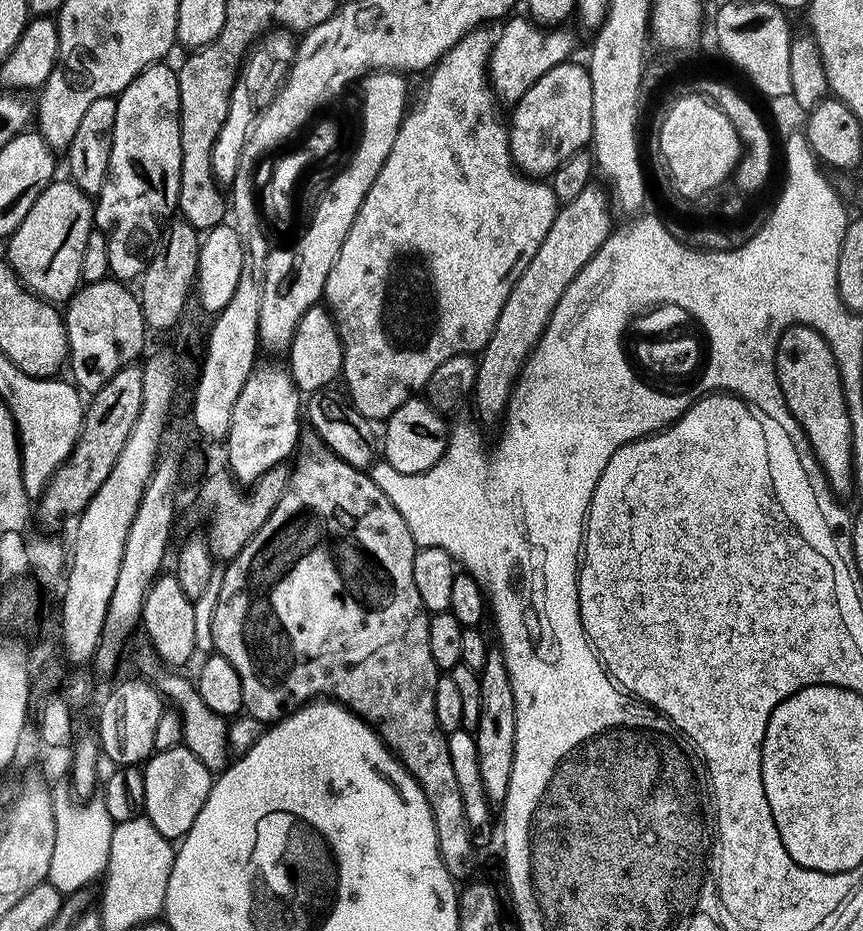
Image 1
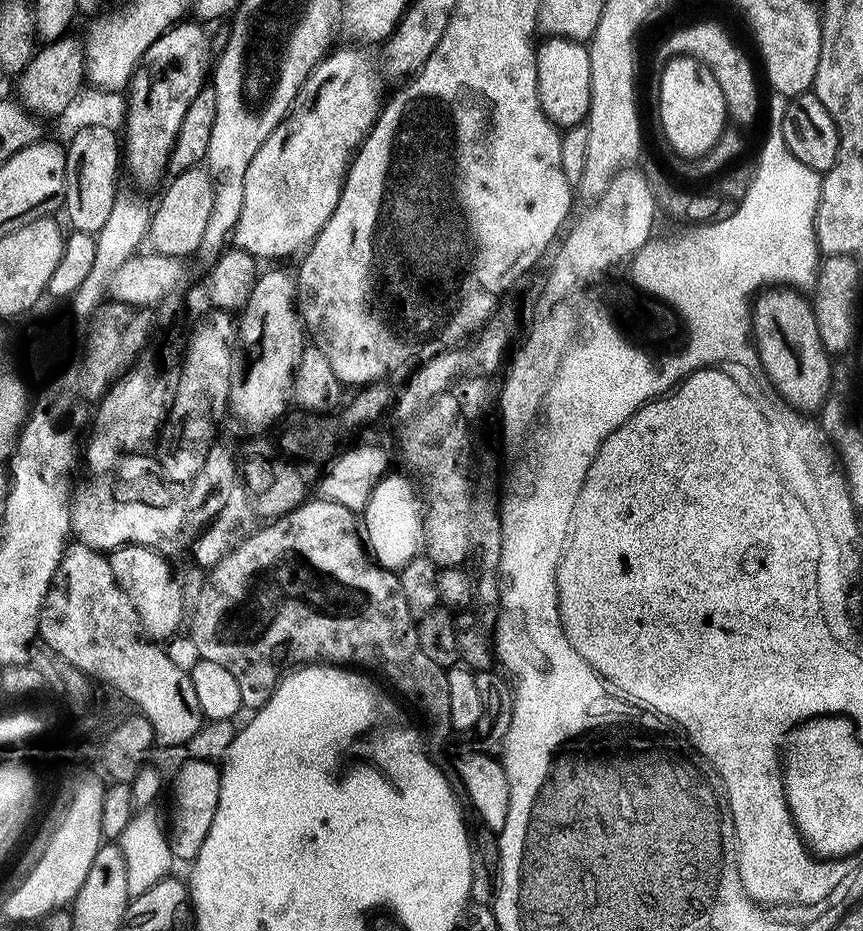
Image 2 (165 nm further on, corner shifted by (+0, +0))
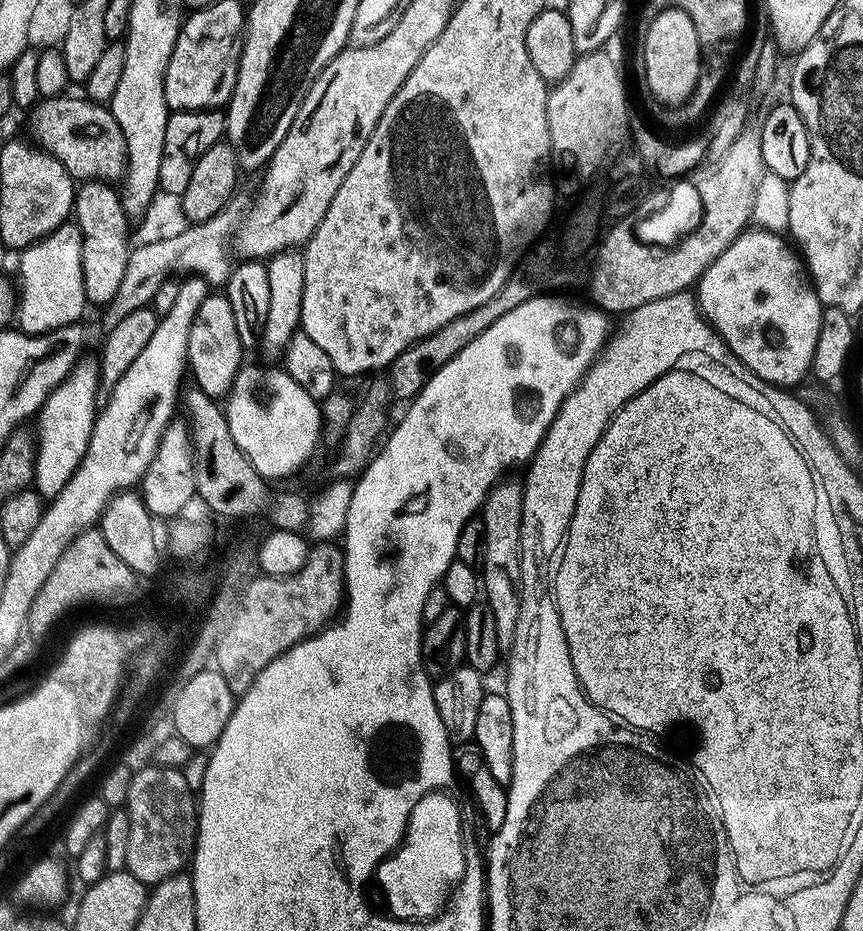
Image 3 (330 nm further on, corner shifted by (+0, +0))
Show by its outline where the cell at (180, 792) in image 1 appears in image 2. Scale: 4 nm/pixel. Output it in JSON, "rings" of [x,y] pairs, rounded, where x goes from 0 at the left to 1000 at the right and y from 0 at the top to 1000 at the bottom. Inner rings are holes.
{"rings":[[[225,815],[216,818],[207,827],[200,842],[199,839],[197,842],[200,874],[197,879],[197,887],[195,886],[192,901],[200,923],[206,926],[207,924],[214,924],[214,926],[226,924],[246,886],[256,849],[256,826],[249,820]]]}

